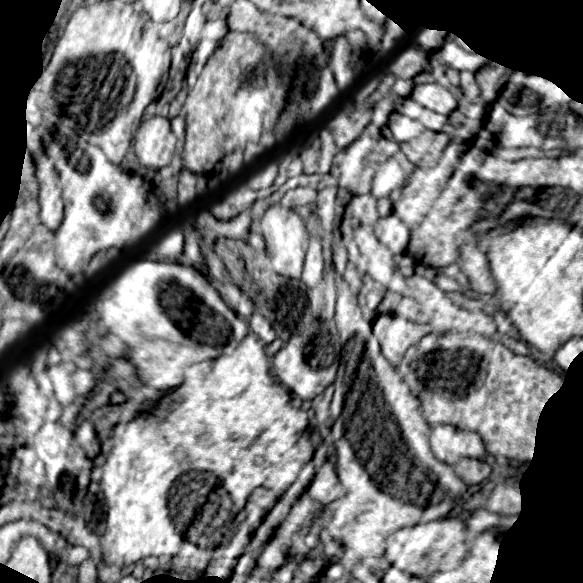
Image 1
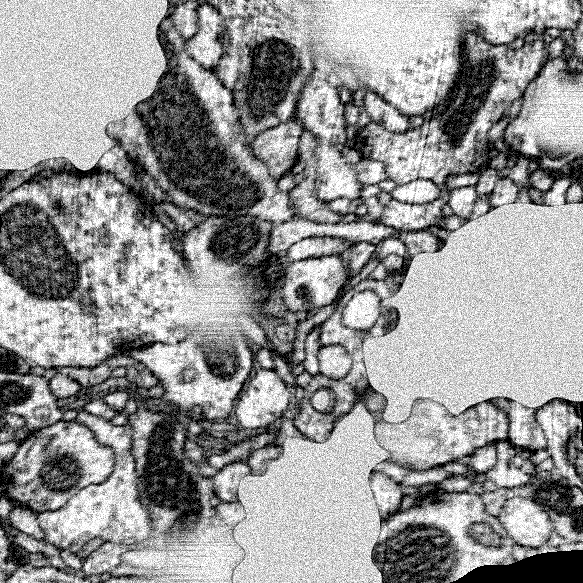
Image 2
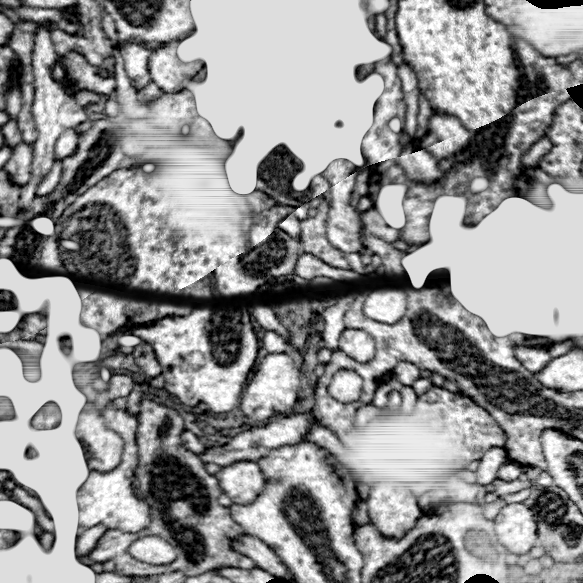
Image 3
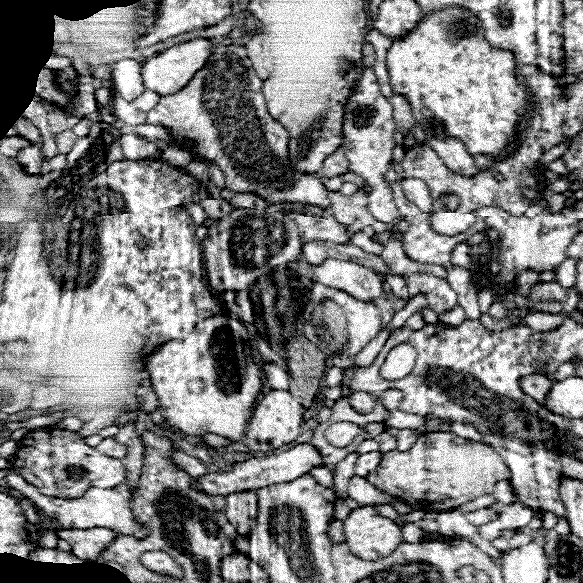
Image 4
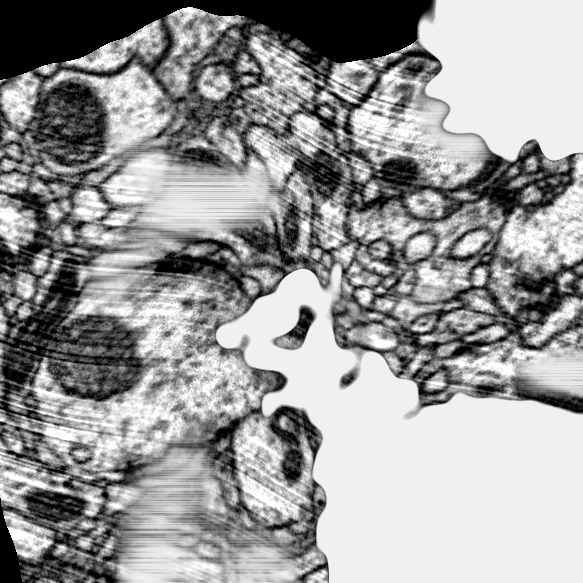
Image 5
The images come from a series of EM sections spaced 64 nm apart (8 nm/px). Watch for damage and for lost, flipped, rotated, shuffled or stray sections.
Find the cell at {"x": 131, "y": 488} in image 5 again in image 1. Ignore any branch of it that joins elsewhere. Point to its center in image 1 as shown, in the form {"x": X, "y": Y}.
{"x": 87, "y": 438}

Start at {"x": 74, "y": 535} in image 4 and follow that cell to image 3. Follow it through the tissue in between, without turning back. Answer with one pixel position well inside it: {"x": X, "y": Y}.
{"x": 87, "y": 539}

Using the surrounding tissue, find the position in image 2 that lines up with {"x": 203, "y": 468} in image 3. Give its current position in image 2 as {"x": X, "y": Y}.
{"x": 196, "y": 475}

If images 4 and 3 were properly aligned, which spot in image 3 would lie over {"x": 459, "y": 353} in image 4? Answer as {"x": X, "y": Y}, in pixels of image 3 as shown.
{"x": 460, "y": 314}

